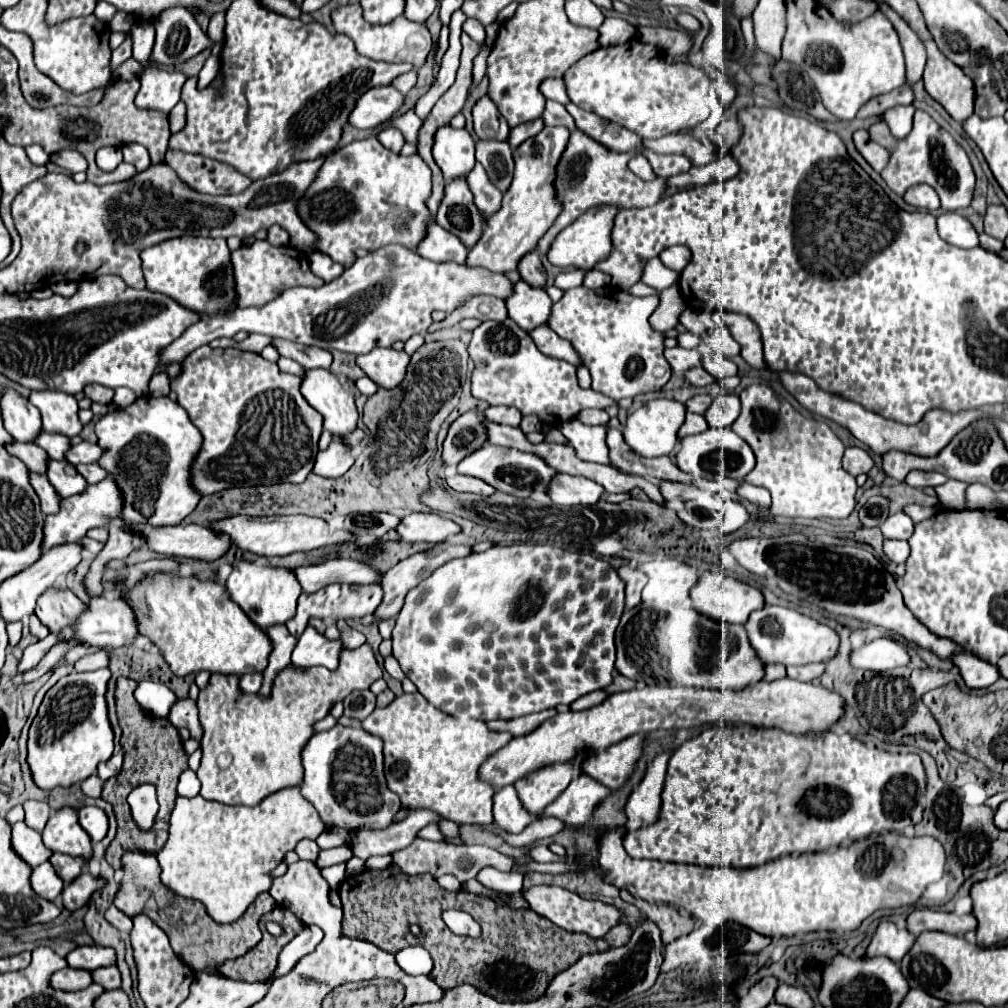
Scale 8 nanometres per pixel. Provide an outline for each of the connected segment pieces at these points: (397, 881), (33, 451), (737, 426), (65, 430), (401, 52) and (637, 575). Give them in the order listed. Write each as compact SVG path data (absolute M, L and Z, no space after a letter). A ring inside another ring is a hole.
M387 866L385 870L363 870L355 884L347 890L347 880L343 882L343 892L341 892L341 900L343 900L343 932L349 938L363 938L367 942L373 942L375 946L395 954L405 946L423 946L433 962L435 968L431 972L431 978L445 990L455 988L459 984L469 982L471 986L475 986L477 990L481 990L483 994L499 1000L499 1002L529 1002L529 1000L537 1000L545 994L545 990L549 988L553 976L557 976L559 972L563 972L565 968L573 966L581 956L585 954L593 954L593 952L605 952L613 946L621 946L629 940L629 932L631 928L627 924L619 924L615 926L607 936L603 938L591 938L585 934L575 934L575 932L567 932L559 926L555 926L553 922L549 922L547 918L535 914L533 910L525 910L525 912L513 912L513 908L497 908L497 904L493 904L491 900L485 900L485 896L477 896L471 892L447 892L443 890L437 880L429 874L417 874L417 876L407 876L401 874L399 868L395 866ZM445 908L455 908L455 910L463 910L467 914L471 914L479 924L481 924L481 936L479 938L471 938L471 936L457 936L453 934L443 918L441 912ZM411 922L421 924L423 936L413 936L413 932L407 928Z
M13 442L7 446L7 452L15 458L19 458L29 472L37 472L37 474L45 474L47 472L47 464L49 464L49 456L45 456L45 452L41 452L41 448L37 444L21 444L21 442Z
M751 384L741 392L741 414L731 426L745 442L753 448L757 456L757 464L753 472L745 476L749 484L763 486L773 496L771 514L787 516L787 518L847 518L855 508L857 482L855 478L843 470L843 442L835 436L835 432L821 420L801 416L787 400L781 400L767 384Z
M31 392L29 400L39 408L43 430L57 432L67 438L79 436L83 424L79 420L77 400L65 392Z
M347 4L347 6L337 8L331 14L331 18L333 18L335 32L349 36L355 42L357 52L367 58L377 58L377 60L385 60L385 62L409 62L409 64L413 64L415 70L419 70L425 64L425 60L433 48L433 40L431 40L427 26L423 22L413 22L405 16L399 16L385 26L375 26L363 18L363 10L359 4Z
M621 566L617 574L625 582L625 610L635 608L641 602L641 590L647 584L647 576L641 570L633 570L629 566Z

